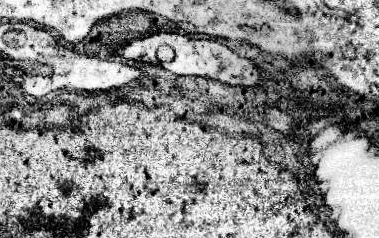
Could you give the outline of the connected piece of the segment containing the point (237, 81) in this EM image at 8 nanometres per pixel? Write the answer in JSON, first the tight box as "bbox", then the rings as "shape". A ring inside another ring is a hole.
{"bbox":[114,33,262,87],"shape":[[[154,33],[150,37],[144,39],[134,39],[128,45],[122,45],[114,51],[114,55],[124,57],[124,59],[132,59],[132,61],[140,61],[140,63],[148,63],[148,65],[158,65],[174,75],[190,75],[190,77],[208,77],[226,85],[240,85],[240,87],[252,87],[262,83],[262,75],[260,71],[254,67],[254,63],[250,63],[248,59],[240,57],[238,53],[230,51],[224,43],[218,43],[214,39],[194,39],[188,35],[180,35],[180,33]],[[160,47],[172,47],[174,49],[174,59],[160,63],[156,53]]]}

